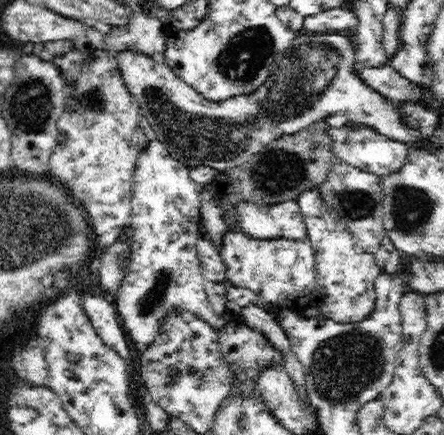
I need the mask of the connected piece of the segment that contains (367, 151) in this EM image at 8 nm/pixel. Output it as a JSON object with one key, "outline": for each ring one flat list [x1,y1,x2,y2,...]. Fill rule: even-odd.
{"outline":[[347,122,345,125,334,128,329,126,327,132,330,134,332,151,335,157,341,159,345,164,378,174,381,177,393,171,398,171,406,163,411,149,415,147,417,149,425,149,425,145,413,145,393,140,365,124]]}

